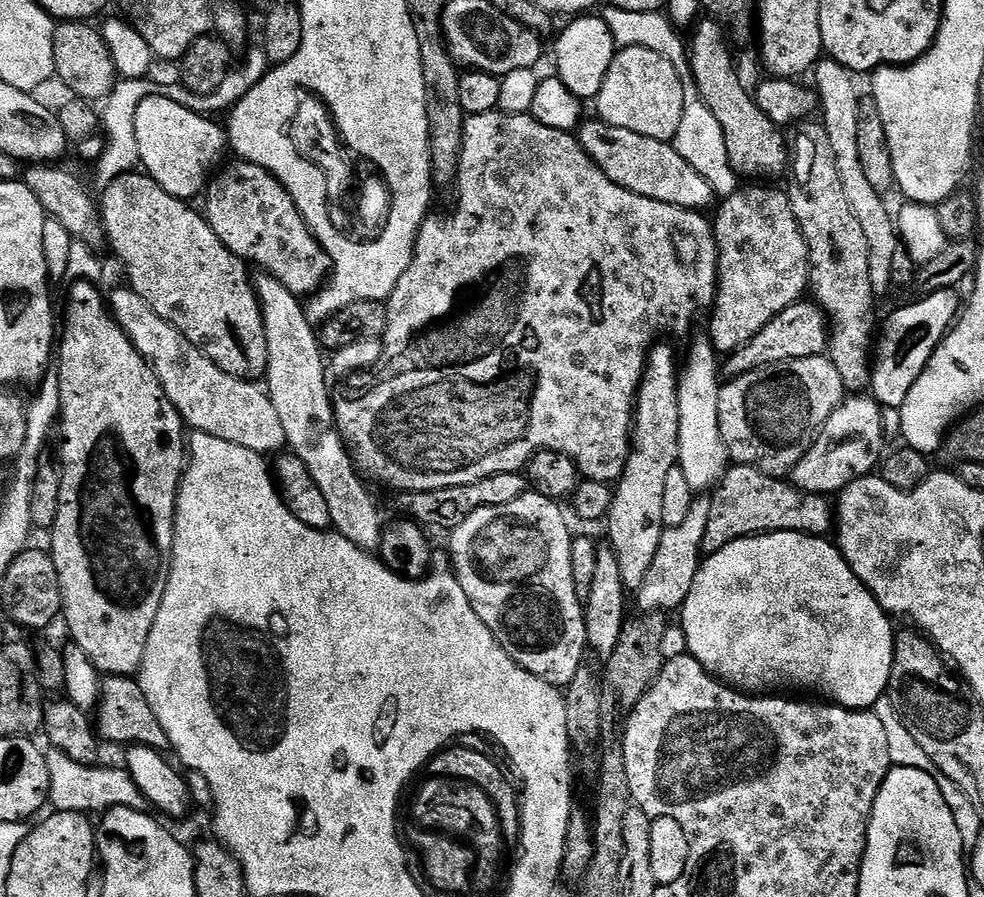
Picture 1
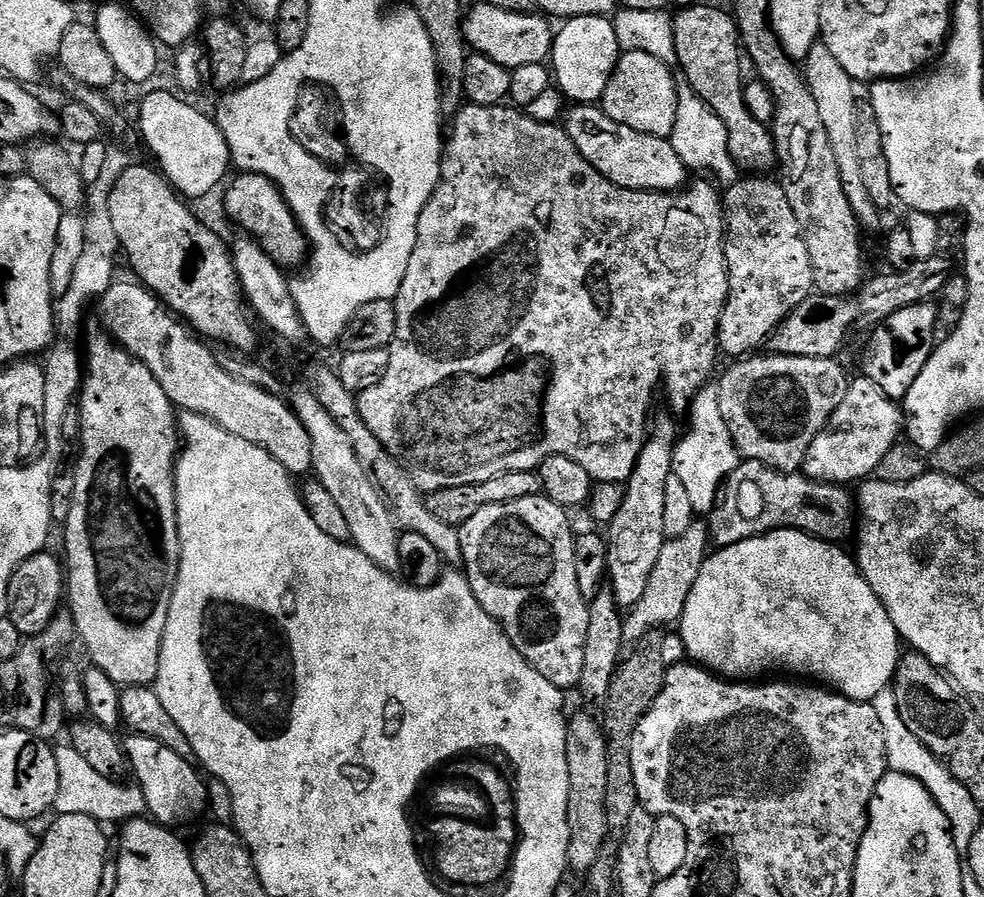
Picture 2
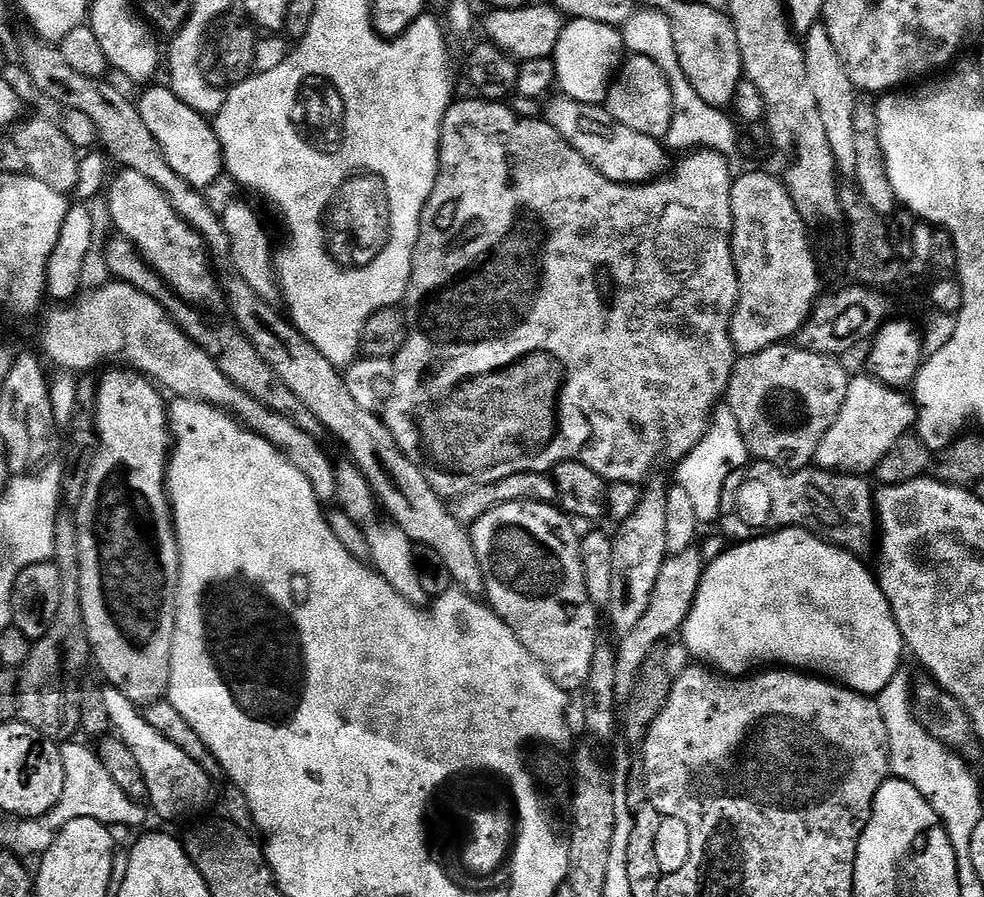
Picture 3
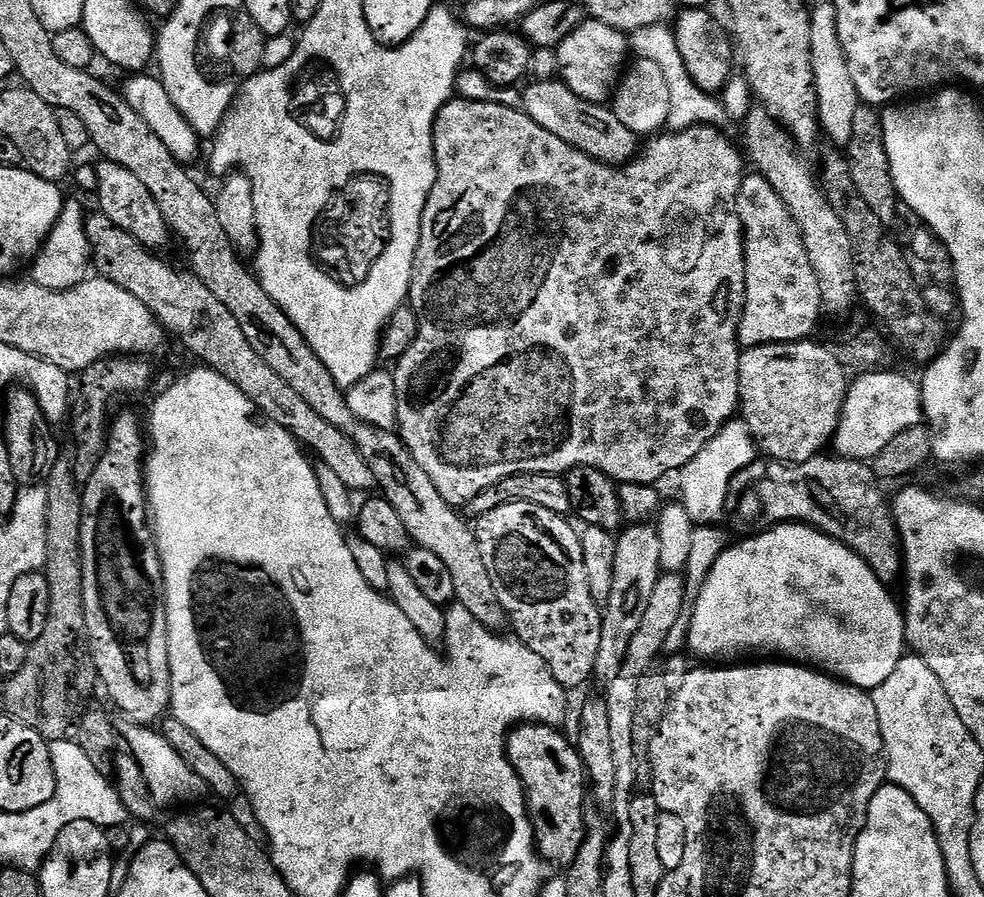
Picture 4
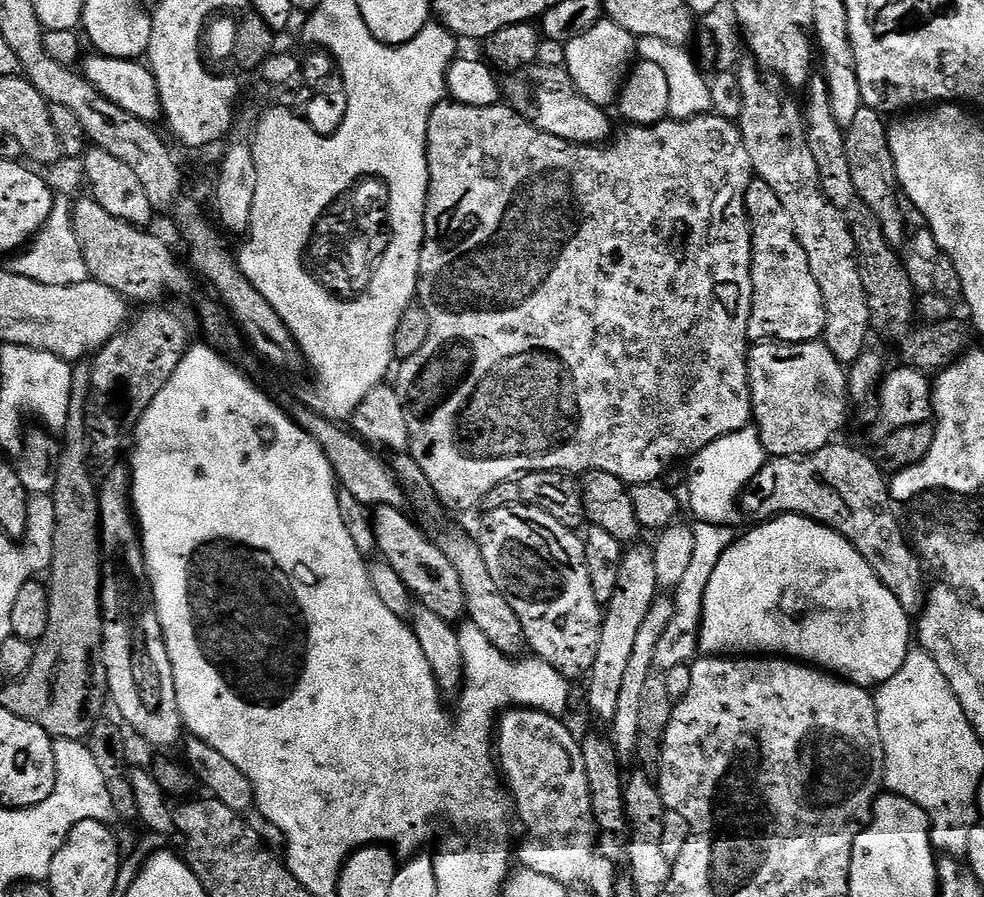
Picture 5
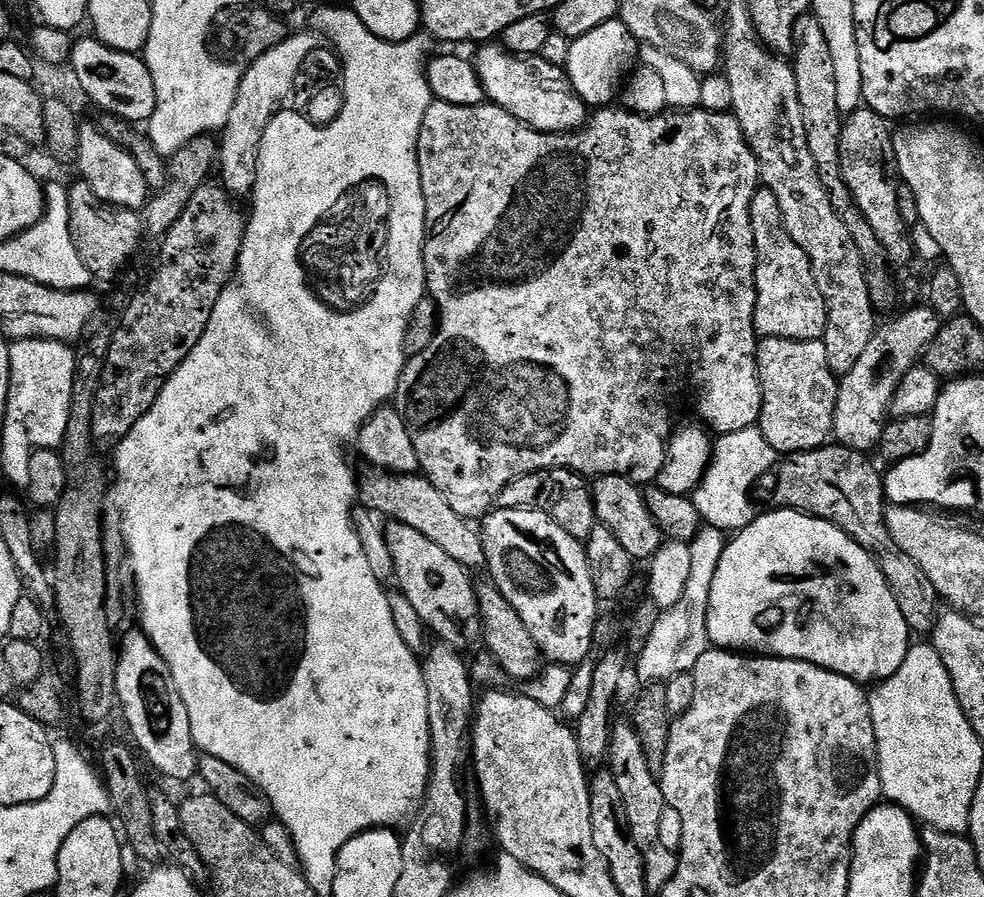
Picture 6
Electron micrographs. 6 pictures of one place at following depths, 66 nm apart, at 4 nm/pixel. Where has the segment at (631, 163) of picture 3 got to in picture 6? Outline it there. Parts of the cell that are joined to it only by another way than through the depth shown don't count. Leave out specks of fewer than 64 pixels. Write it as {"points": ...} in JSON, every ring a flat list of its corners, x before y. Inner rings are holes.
{"points":[[488,42,475,49,474,65,487,99,514,114,527,128,539,132,575,132,584,127,589,105,572,89,564,68,546,62,541,56,515,56,499,43]]}

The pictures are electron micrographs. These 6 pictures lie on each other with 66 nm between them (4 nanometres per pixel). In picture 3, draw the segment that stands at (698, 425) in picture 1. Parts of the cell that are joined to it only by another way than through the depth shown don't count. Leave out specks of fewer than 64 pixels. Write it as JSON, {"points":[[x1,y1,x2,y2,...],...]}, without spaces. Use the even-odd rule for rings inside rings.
{"points":[[717,407,702,440,694,446,694,450,690,450,690,454,686,454,684,459,675,465,675,483,682,490,686,490,686,495,694,505,694,514,698,514,701,525,708,526,711,520,712,523,719,521,720,503,725,488,736,473,747,468,749,463,748,447,738,430,737,419,728,407]]}

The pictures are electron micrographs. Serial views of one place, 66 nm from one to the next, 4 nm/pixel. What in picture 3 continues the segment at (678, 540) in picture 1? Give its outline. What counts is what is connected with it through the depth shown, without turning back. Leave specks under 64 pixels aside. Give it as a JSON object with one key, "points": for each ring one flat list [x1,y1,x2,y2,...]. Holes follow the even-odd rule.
{"points":[[696,546,681,552,673,552,665,560,662,571,658,574,658,582,654,582,654,594,650,594,650,604,646,606,646,614,642,614,642,618,635,623,634,628,625,636,619,637,615,645,617,697,627,698,632,693,632,687,636,684,645,662,655,653,652,651,671,641,675,637,672,635,675,632,677,635,683,629,686,618,694,606,694,598,698,594,698,586,704,577,705,567,701,549]]}

